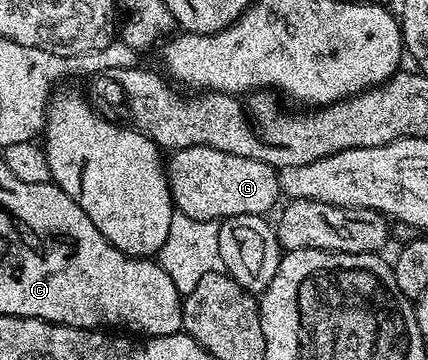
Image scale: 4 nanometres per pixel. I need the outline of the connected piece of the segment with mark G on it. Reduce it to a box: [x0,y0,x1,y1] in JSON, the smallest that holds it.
[165,147,281,221]

